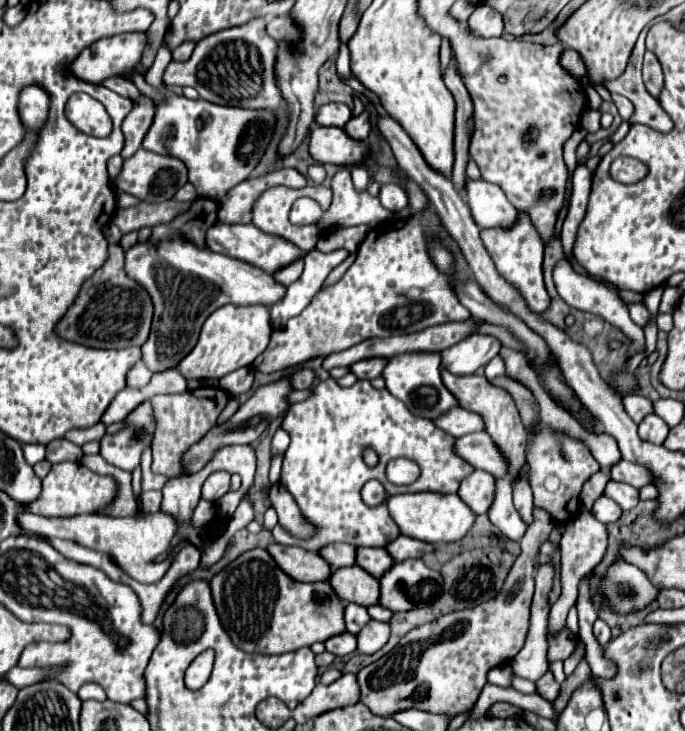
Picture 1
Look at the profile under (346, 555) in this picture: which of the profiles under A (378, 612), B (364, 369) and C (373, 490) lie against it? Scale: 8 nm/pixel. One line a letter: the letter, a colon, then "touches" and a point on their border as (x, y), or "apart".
A: apart
B: apart
C: apart

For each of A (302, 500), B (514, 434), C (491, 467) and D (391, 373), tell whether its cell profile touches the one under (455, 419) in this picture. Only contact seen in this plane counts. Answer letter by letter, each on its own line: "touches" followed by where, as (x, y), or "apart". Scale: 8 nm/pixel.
A: touches (442, 429)
B: touches (473, 413)
C: touches (468, 432)
D: touches (444, 412)

